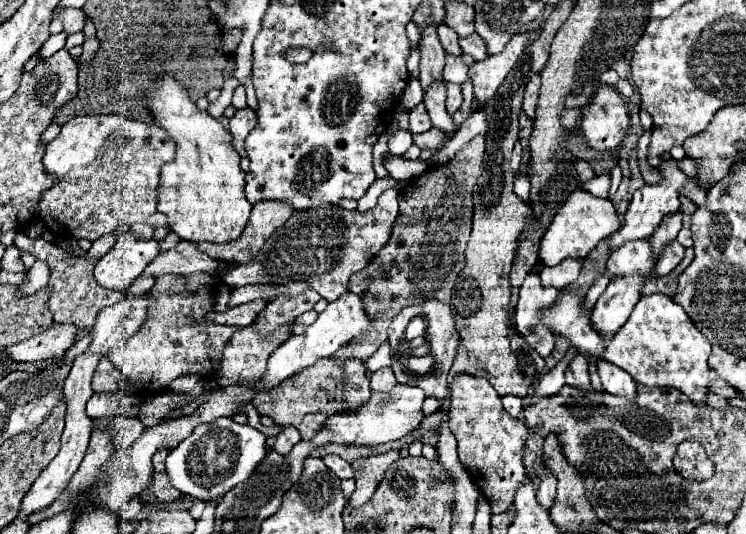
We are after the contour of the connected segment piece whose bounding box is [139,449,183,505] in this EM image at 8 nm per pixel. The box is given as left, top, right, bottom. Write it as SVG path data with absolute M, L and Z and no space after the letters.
M157 451L153 457L153 467L155 467L155 475L151 485L147 487L147 491L143 491L139 497L139 501L143 505L151 503L151 505L159 505L159 503L169 503L169 501L179 501L183 495L179 493L179 489L175 489L169 481L169 477L165 475L165 457L167 451Z

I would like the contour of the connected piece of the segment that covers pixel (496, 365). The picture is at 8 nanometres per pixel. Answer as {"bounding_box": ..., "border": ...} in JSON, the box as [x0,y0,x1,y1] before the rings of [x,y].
{"bounding_box":[451,1,573,395],"border":[[[573,1],[559,3],[553,13],[545,19],[543,31],[539,39],[527,47],[525,55],[519,57],[515,67],[511,69],[509,77],[497,89],[497,99],[493,97],[481,109],[487,115],[487,133],[485,133],[485,171],[475,183],[473,199],[475,199],[475,215],[473,215],[473,229],[465,249],[465,267],[455,281],[455,291],[451,297],[451,311],[455,315],[457,329],[461,333],[461,347],[457,359],[451,367],[455,375],[479,375],[493,383],[493,387],[505,395],[515,391],[517,385],[531,387],[535,385],[539,369],[543,369],[545,361],[535,353],[519,333],[507,327],[509,321],[509,271],[515,259],[515,249],[519,235],[527,223],[531,223],[531,207],[525,201],[519,201],[513,193],[513,177],[511,171],[511,151],[519,135],[519,113],[523,105],[523,91],[531,75],[541,73],[547,57],[549,47],[573,9]]]}

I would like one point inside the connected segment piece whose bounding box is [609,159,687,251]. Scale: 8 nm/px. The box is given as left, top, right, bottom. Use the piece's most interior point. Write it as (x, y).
(651, 203)

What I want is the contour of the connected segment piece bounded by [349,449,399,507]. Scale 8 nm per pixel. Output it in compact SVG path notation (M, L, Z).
M391 449L391 451L381 453L381 455L371 455L371 457L365 457L365 459L357 459L353 463L357 489L351 495L349 503L355 505L355 507L367 503L373 497L373 493L375 493L379 481L383 479L383 473L387 471L387 467L397 459L399 459L397 449Z

